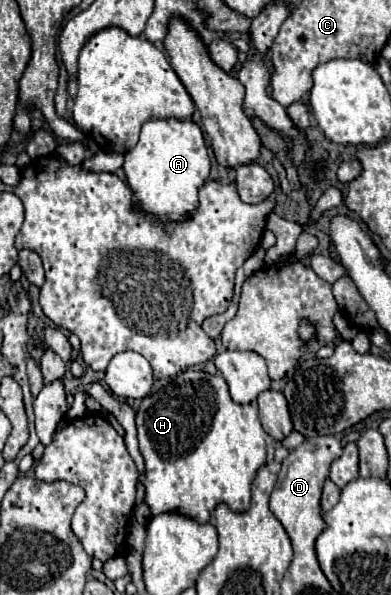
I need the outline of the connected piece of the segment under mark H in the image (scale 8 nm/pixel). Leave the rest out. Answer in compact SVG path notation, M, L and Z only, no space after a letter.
M184 370L182 374L178 374L170 384L162 386L160 390L156 390L154 394L146 396L136 412L136 428L138 428L138 442L140 442L140 454L144 456L144 470L146 470L146 504L150 506L150 516L158 516L164 512L178 512L182 516L188 516L200 524L210 522L214 508L224 502L228 504L228 508L232 512L246 512L246 508L250 506L250 484L256 476L256 472L266 464L266 432L260 426L258 420L258 408L254 408L252 404L236 404L232 402L230 394L228 394L228 384L220 374L208 374L208 372L200 372L200 370Z

